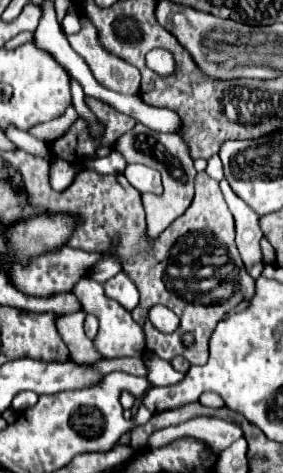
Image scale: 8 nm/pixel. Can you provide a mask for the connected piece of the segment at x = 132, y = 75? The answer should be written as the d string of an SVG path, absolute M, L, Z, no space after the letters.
M81 20L81 32L69 36L71 48L85 58L93 76L109 90L122 94L136 95L140 92L140 72L135 66L107 52L99 40L97 30L89 20Z

